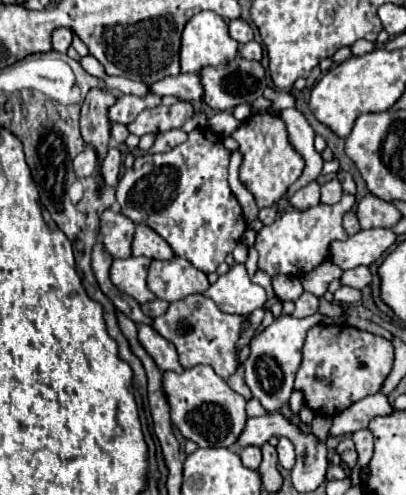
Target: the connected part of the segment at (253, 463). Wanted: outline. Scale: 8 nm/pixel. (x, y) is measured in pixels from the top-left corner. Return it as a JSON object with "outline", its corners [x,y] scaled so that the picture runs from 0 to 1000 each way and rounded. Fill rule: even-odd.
{"outline":[[[606,903],[591,911],[591,927],[611,947],[635,947],[640,939],[640,907],[635,903]]]}

